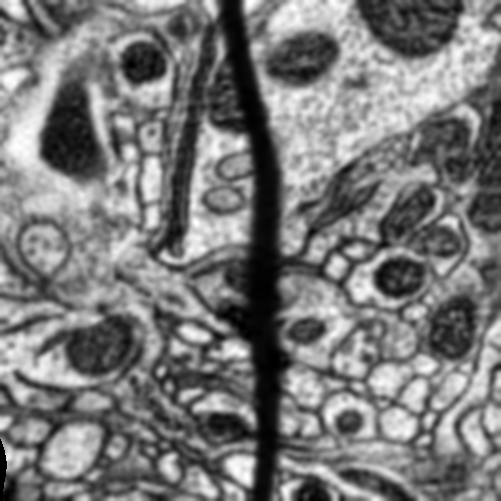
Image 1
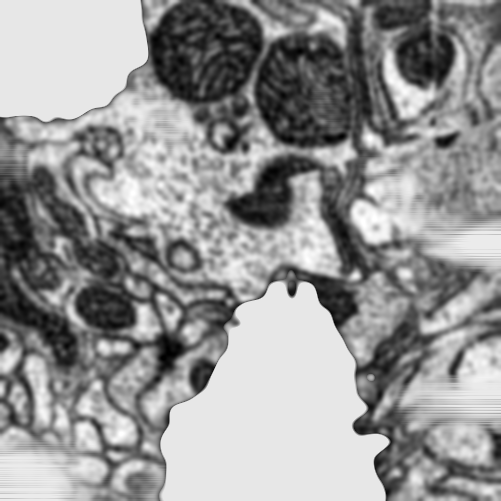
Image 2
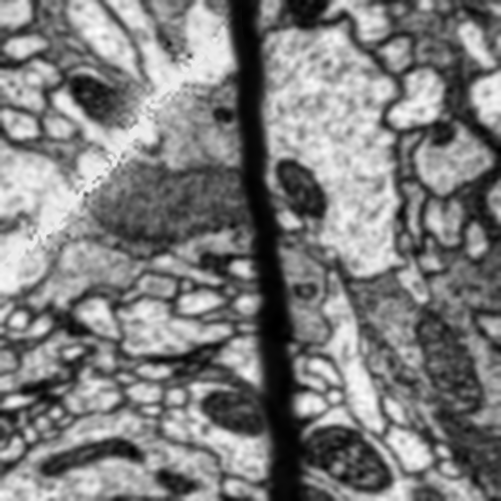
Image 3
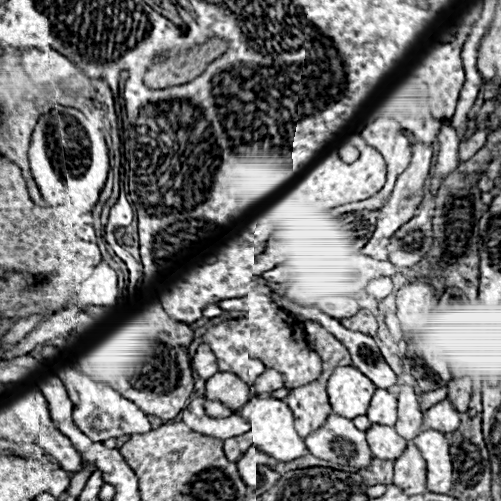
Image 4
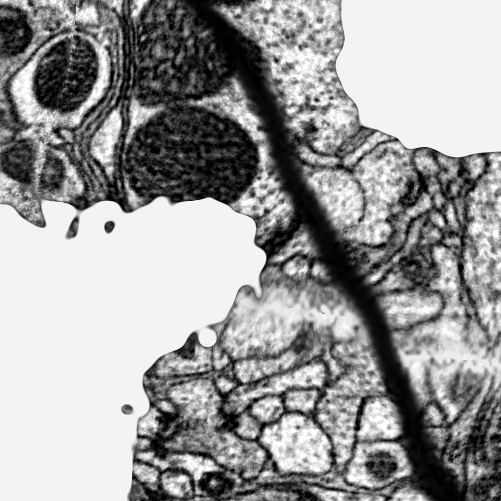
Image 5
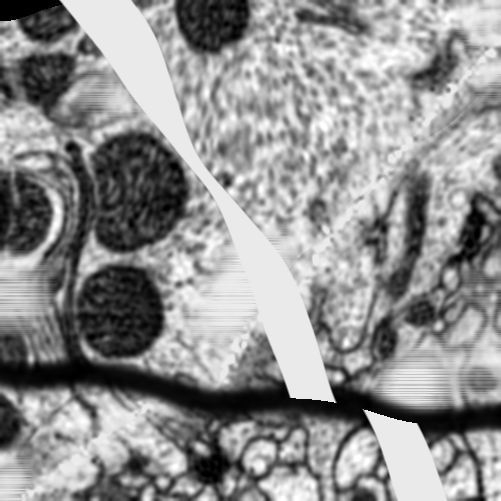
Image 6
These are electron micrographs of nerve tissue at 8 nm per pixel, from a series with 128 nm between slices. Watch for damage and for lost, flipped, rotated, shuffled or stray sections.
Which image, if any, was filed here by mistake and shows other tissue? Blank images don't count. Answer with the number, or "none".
3

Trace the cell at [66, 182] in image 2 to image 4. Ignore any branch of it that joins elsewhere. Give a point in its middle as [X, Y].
[407, 197]

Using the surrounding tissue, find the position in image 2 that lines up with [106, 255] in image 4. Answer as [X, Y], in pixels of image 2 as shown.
[362, 197]

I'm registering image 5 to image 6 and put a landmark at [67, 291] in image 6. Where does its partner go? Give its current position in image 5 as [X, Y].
[124, 147]

